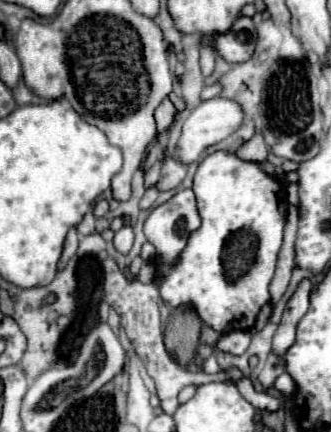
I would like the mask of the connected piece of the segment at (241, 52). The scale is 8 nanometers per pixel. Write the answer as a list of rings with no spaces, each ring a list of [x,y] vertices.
[[[239,16],[225,36],[217,38],[217,52],[231,64],[247,62],[257,46],[257,28],[251,18]]]

